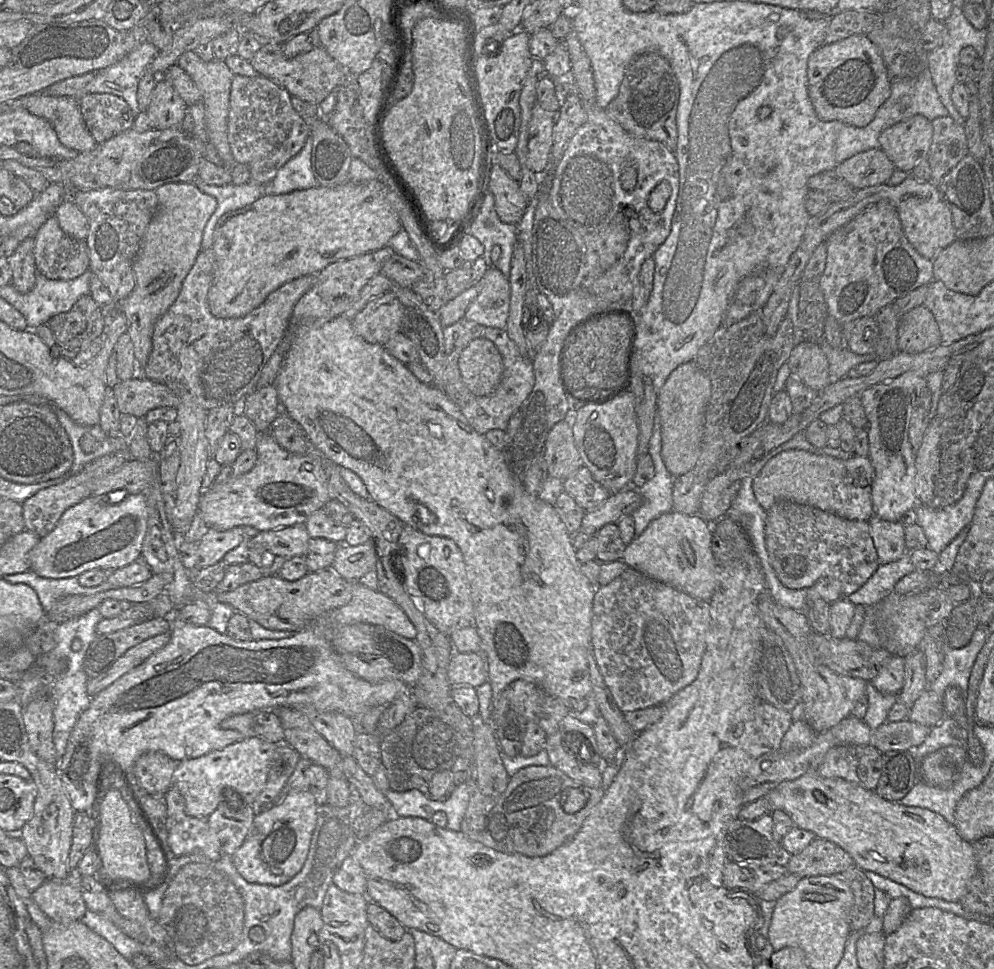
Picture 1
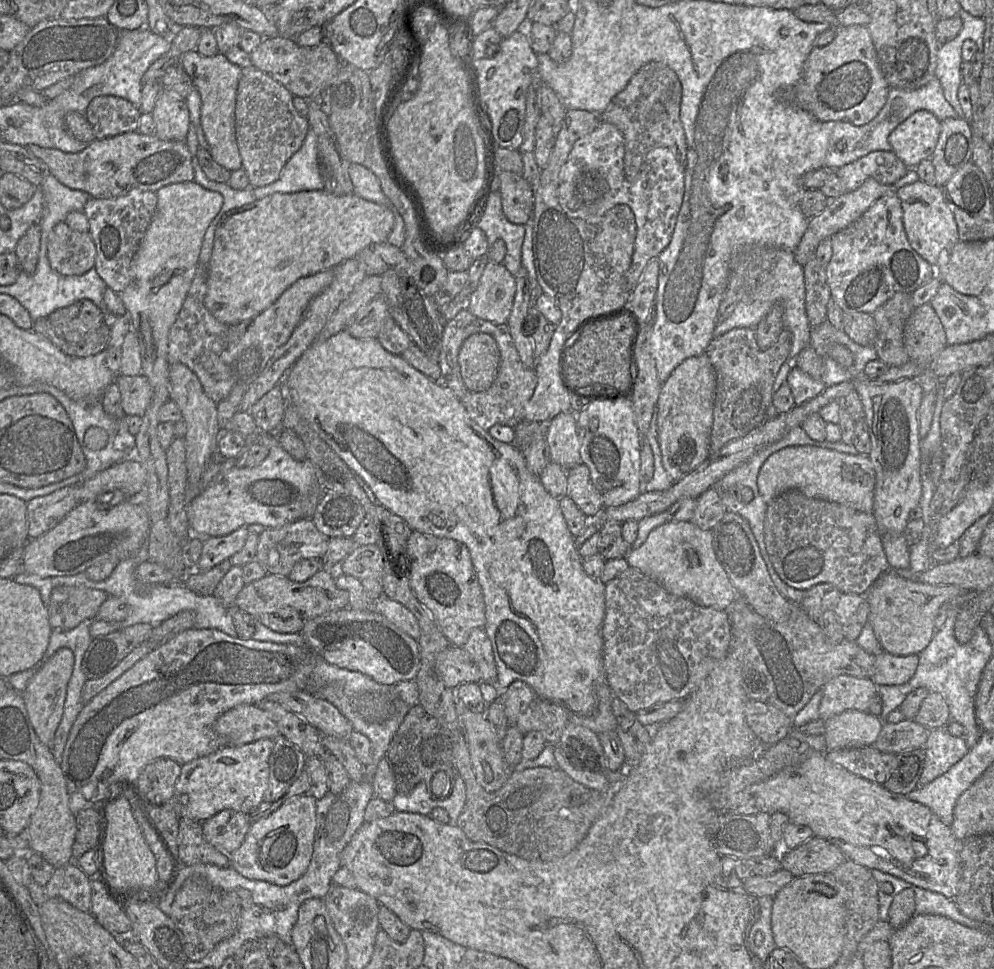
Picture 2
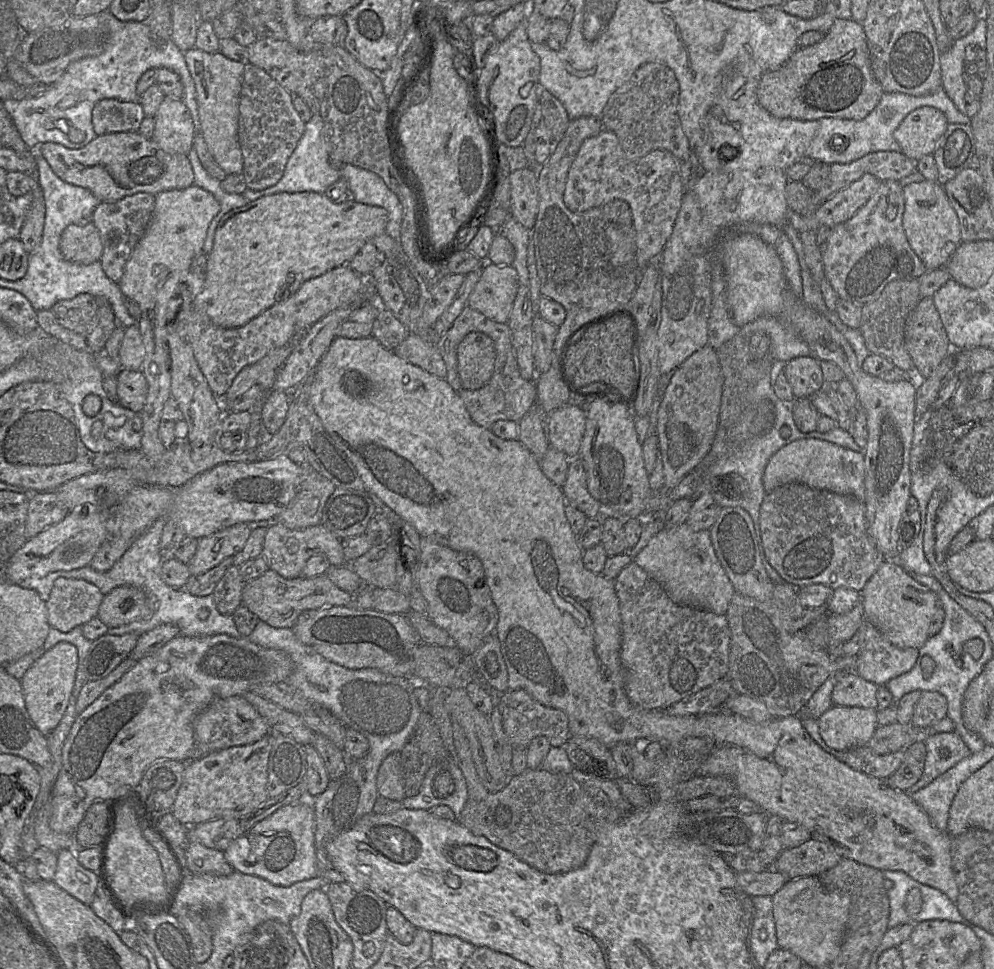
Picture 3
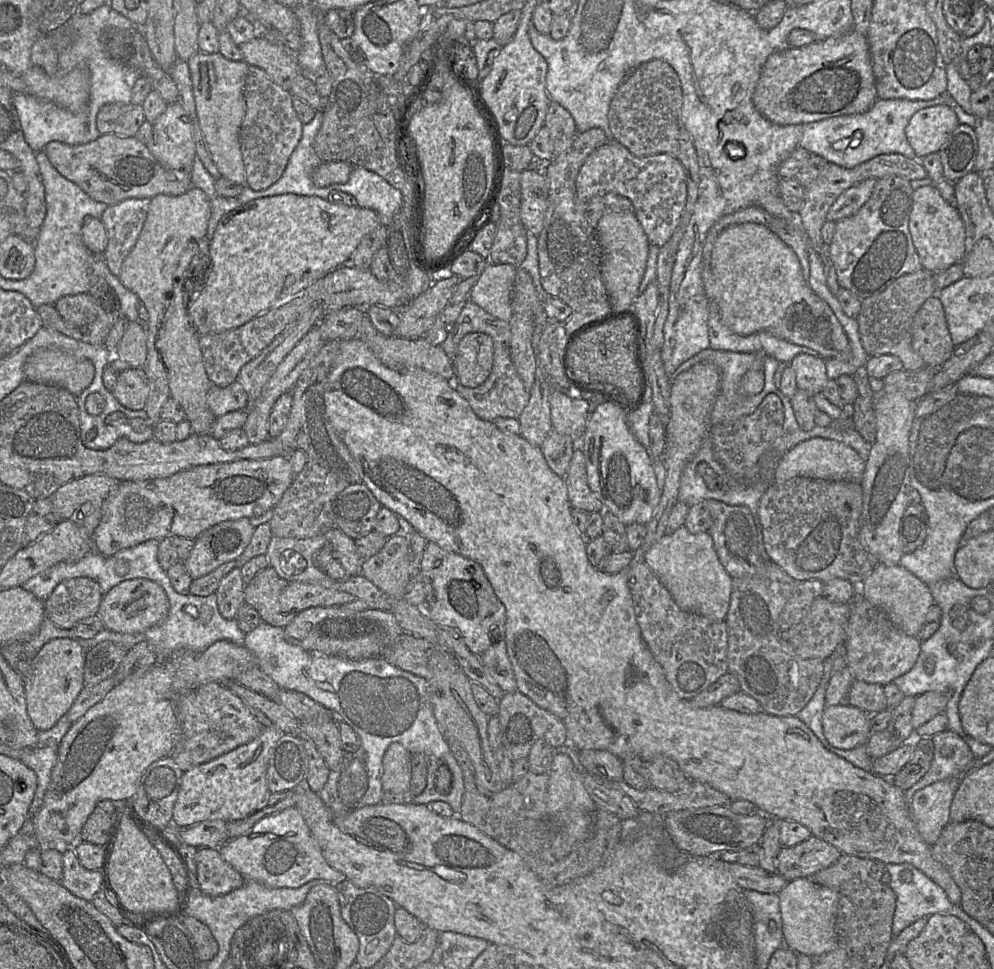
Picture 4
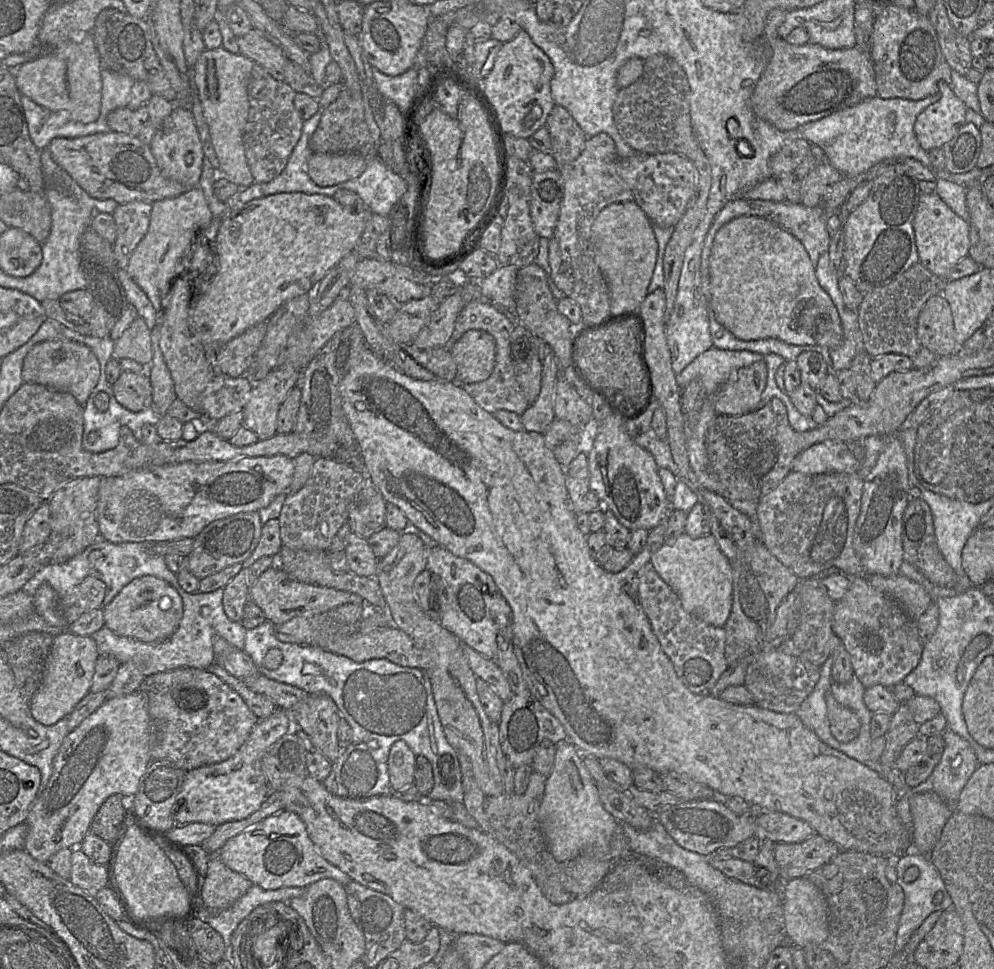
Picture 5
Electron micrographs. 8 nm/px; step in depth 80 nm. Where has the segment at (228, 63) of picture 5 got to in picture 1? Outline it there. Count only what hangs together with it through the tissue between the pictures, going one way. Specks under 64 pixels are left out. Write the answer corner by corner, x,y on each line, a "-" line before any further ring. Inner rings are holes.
194,50
184,52
177,60
177,64
192,78
202,94
202,103
205,110
205,124
210,143
216,148
225,166
235,164
228,141
228,115
231,84
234,74
225,61
213,59
203,61

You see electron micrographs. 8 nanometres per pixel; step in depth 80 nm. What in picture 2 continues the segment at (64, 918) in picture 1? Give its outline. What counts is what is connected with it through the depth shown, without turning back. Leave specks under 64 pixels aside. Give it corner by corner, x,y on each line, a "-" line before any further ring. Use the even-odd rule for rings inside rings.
72,861
56,868
44,886
47,898
61,898
82,912
91,909
91,879

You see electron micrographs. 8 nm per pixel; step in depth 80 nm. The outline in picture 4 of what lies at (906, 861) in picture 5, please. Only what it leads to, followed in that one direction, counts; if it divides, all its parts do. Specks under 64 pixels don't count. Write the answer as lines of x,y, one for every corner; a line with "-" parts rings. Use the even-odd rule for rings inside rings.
907,863
887,864
886,871
890,874
889,886
896,895
896,907
892,923
892,933
894,937
917,920
926,916
930,917
934,914
956,916
965,922
966,926
968,920
971,920
971,917
963,911
960,905
954,905
950,902
945,891
938,884
912,865
-
909,867
912,867
913,876
911,881
906,883
902,881
901,874
903,870

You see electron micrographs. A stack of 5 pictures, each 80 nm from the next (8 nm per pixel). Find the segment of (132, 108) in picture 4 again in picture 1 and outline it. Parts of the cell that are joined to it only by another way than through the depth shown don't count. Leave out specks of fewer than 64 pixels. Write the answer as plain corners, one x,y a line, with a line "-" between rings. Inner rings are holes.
91,93
79,98
78,103
86,126
97,144
133,128
136,116
119,96

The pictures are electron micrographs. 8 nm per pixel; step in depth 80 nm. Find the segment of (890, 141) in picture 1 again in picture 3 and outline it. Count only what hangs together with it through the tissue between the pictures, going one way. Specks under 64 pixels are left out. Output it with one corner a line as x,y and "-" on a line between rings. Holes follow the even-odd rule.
931,106
911,111
899,124
893,136
901,152
914,161
933,154
945,133
948,120
943,112

